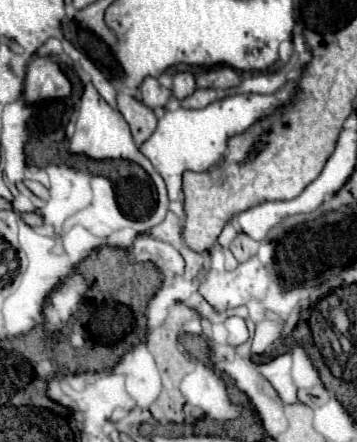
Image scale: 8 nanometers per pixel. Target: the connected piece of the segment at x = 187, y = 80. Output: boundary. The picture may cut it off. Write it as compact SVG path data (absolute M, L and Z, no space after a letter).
M176 73L172 81L174 81L172 83L172 95L176 99L184 99L196 91L196 83L194 83L192 73Z

